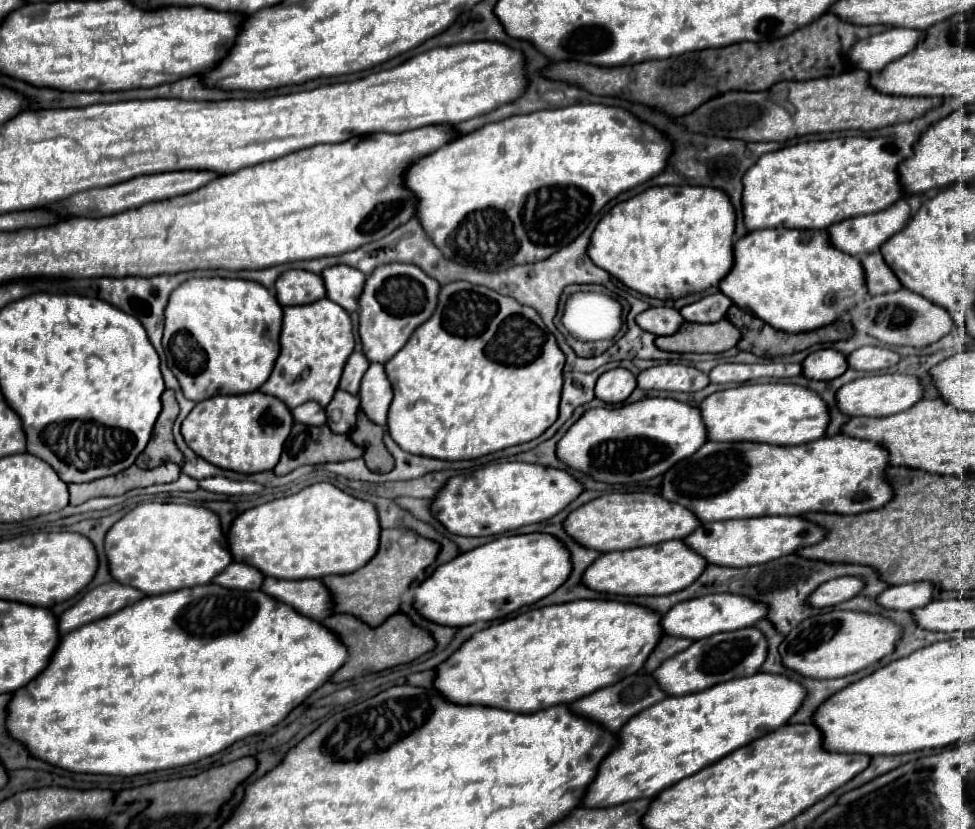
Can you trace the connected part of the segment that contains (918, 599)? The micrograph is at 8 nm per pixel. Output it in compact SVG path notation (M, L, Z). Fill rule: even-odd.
M908 583L908 585L896 585L896 587L888 587L886 591L882 591L878 597L874 597L874 601L886 609L898 609L898 611L912 611L918 609L920 605L928 603L934 599L934 595L938 593L934 583Z

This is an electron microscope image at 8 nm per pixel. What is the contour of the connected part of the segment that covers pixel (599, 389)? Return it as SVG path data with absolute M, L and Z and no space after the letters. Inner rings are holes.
M610 369L596 383L596 397L604 403L622 403L636 389L636 377L628 369Z

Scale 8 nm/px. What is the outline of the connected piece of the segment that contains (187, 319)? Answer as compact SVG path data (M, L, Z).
M210 277L210 279L190 279L186 283L182 283L178 289L172 291L172 297L168 301L168 307L164 311L164 339L162 339L162 347L164 351L168 351L168 367L170 371L174 373L174 377L178 379L180 387L182 387L182 393L184 397L188 397L190 401L204 401L204 399L210 399L214 395L242 395L242 393L252 393L252 391L258 391L262 383L266 383L266 379L270 377L272 373L272 367L278 359L278 353L280 353L280 343L278 343L278 337L280 337L280 327L282 327L282 307L280 303L276 301L276 297L260 283L256 281L244 281L244 279L220 279L220 277Z

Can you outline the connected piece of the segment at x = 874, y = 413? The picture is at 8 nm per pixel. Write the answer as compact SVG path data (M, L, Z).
M872 375L872 377L860 377L846 385L842 385L836 391L836 405L838 409L848 417L888 417L894 413L900 413L904 409L910 409L914 403L922 399L922 387L916 377L910 375Z

